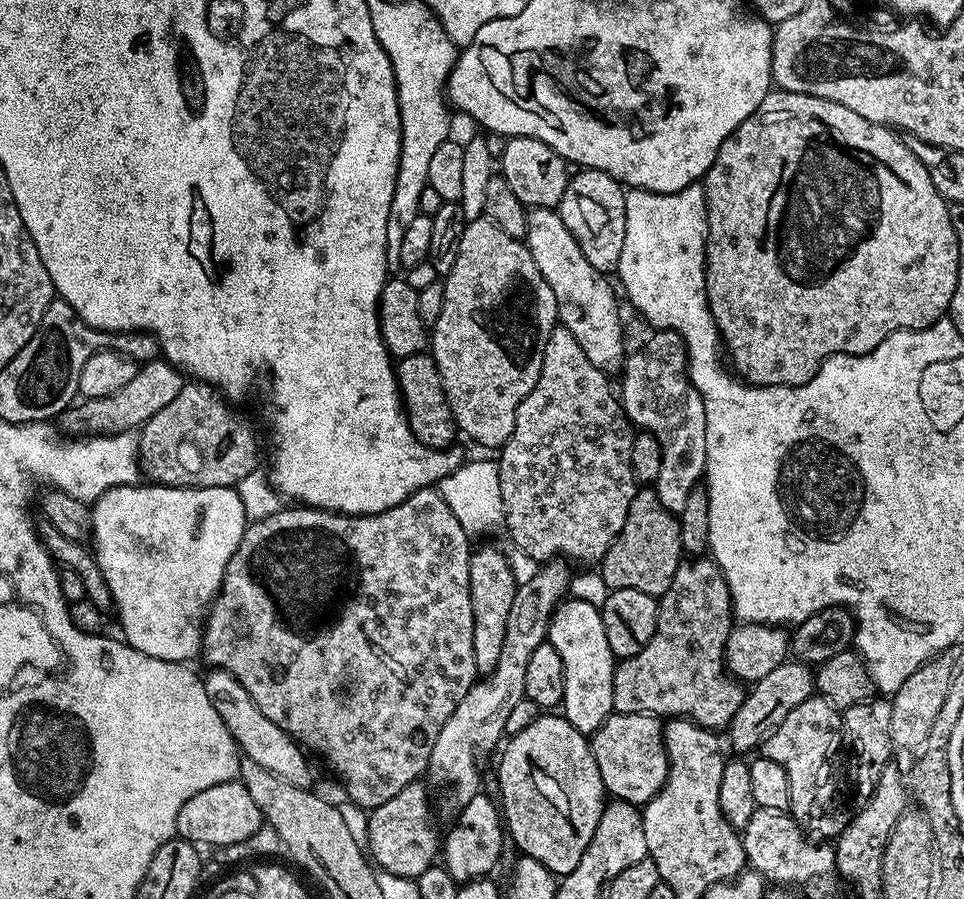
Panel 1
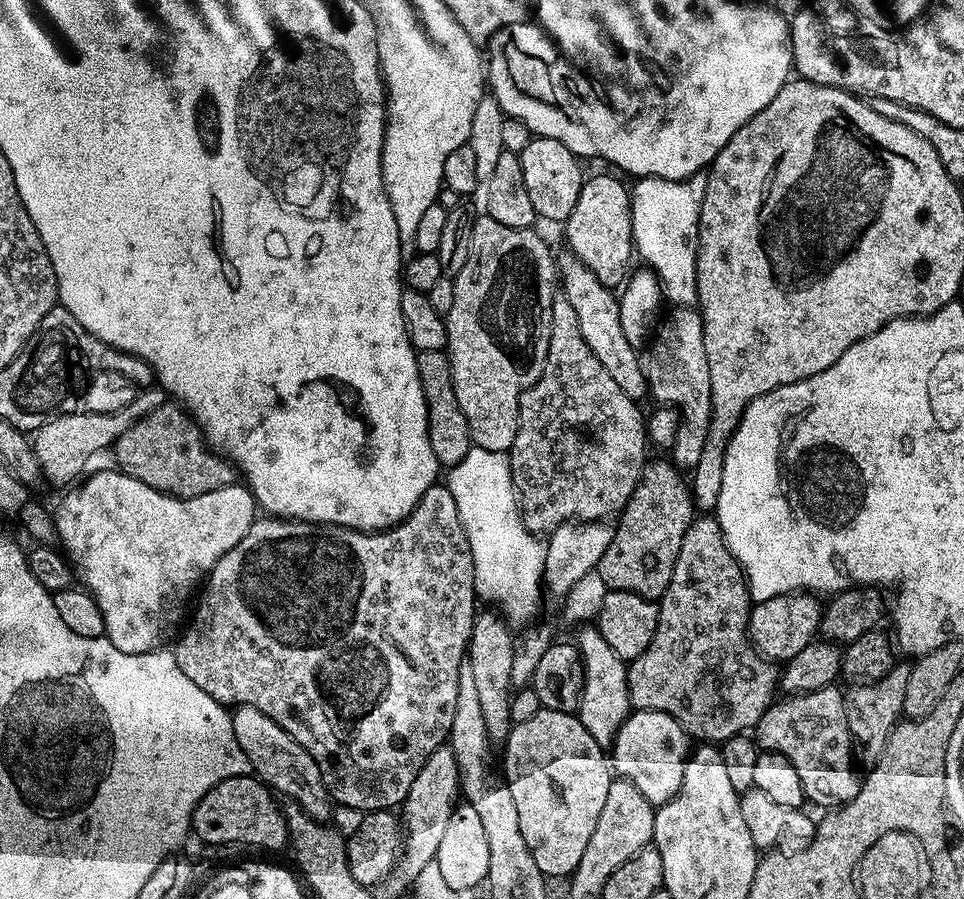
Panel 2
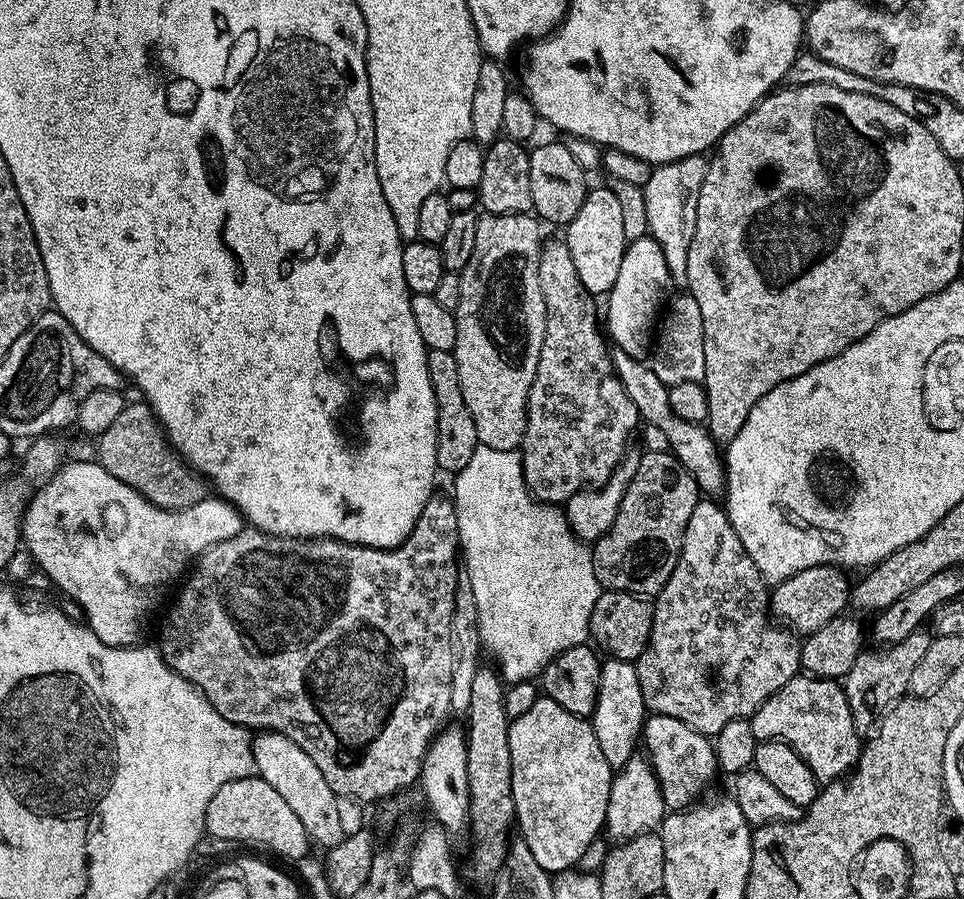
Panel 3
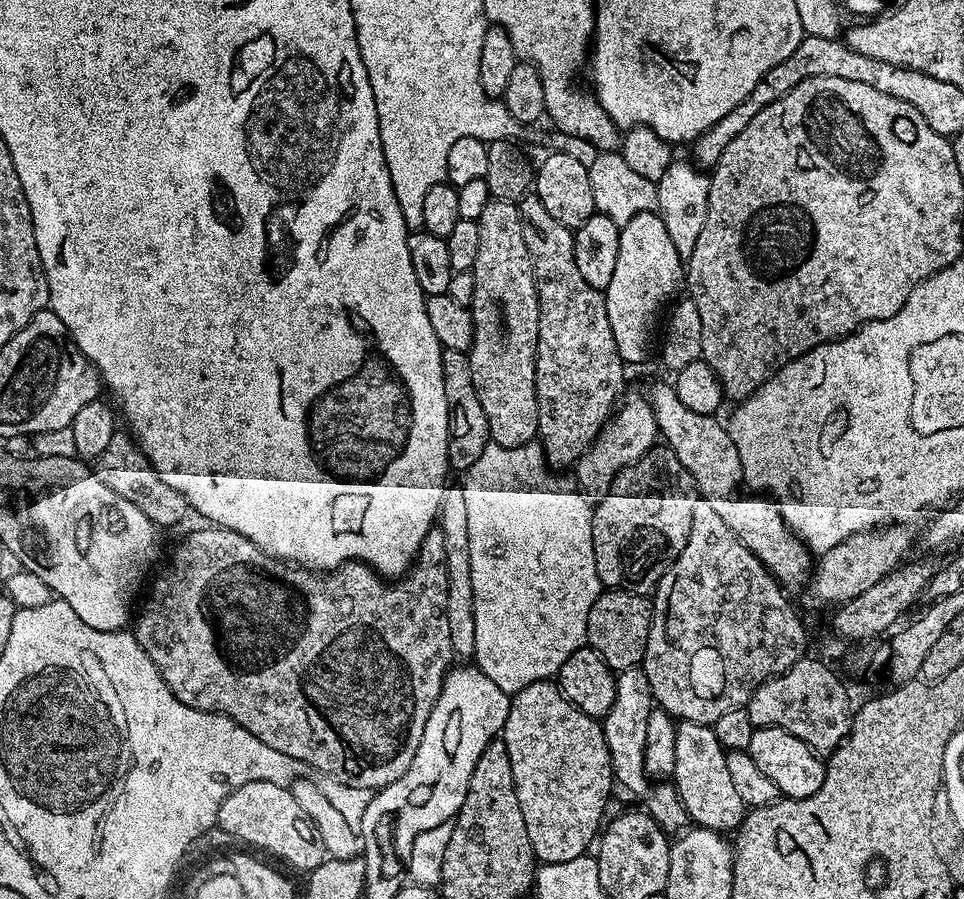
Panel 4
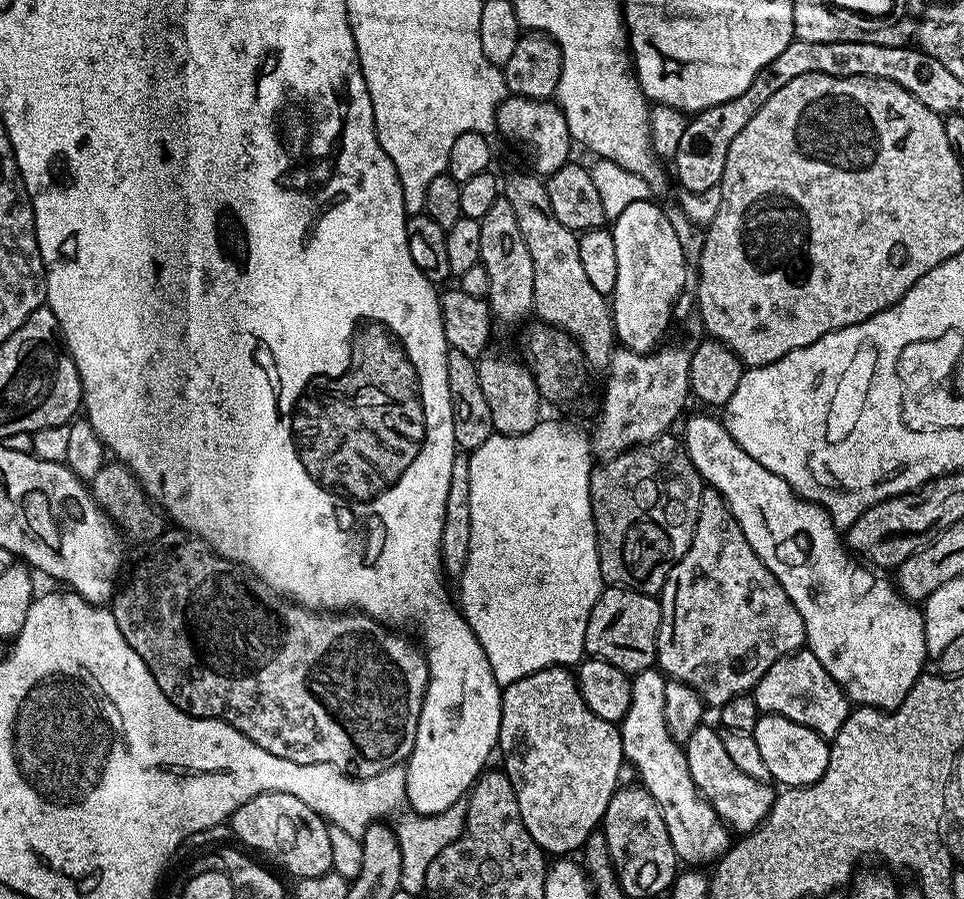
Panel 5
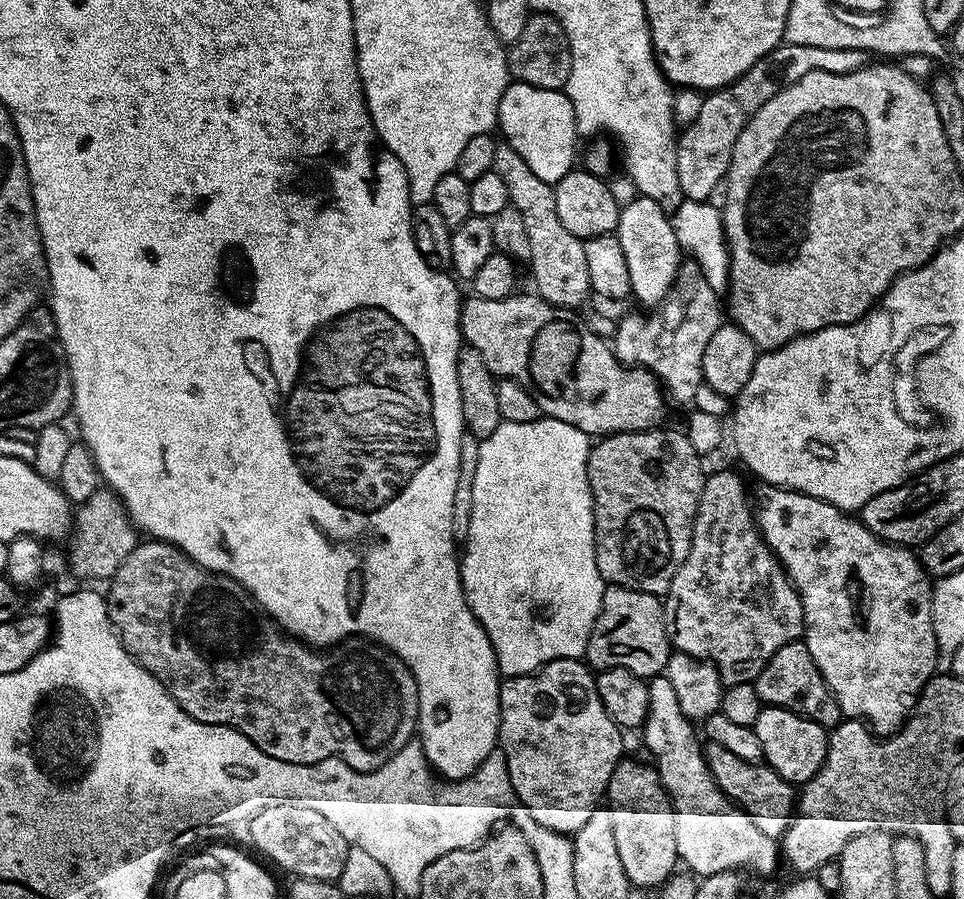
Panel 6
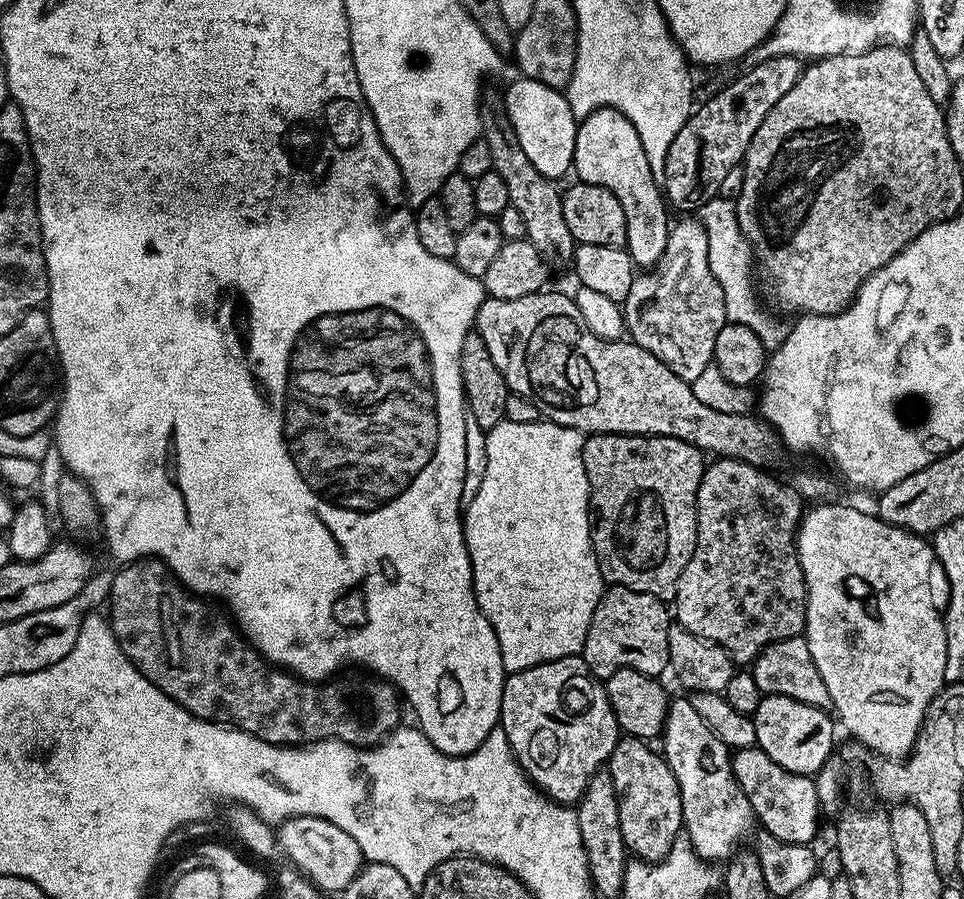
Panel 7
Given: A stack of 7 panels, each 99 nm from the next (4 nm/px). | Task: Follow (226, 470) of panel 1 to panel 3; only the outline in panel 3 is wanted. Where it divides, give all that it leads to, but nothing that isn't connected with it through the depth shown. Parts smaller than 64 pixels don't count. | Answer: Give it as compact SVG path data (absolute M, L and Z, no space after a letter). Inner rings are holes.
M146 402L140 404L125 403L122 414L118 414L118 418L114 418L114 422L98 437L100 444L96 448L95 459L110 474L114 474L114 478L118 478L118 482L126 482L126 486L130 486L134 490L138 490L138 494L142 494L142 498L146 498L154 506L165 508L166 510L186 510L186 506L198 506L198 502L209 499L210 484L205 480L191 464L180 459L176 449L168 442L160 421L156 419L156 415L152 412L152 407Z

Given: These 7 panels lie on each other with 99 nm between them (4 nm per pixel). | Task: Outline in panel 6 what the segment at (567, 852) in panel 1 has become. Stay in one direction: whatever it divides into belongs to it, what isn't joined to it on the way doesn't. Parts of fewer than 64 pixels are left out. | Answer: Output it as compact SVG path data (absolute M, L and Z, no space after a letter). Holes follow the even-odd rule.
M583 659L555 660L542 665L537 672L531 672L525 676L509 676L501 683L498 748L504 754L504 761L508 767L508 781L512 783L512 792L524 803L524 808L528 811L526 813L527 819L534 821L535 824L541 824L550 830L565 834L574 834L578 830L582 830L582 825L590 819L590 814L594 814L594 810L601 807L608 790L610 774L614 774L616 765L625 755L624 736L625 733L610 718L610 714L606 714L606 706L602 706L602 698L598 698L596 676L593 669Z

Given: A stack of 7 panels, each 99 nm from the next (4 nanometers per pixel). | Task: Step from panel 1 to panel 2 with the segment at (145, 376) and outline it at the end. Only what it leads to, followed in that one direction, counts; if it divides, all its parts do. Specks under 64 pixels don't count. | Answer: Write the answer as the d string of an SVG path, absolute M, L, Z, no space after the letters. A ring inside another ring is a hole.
M149 386L137 391L136 400L129 408L118 410L114 414L90 414L83 410L53 415L41 428L35 429L31 437L32 449L40 463L40 471L45 481L52 484L68 484L81 479L80 471L92 460L95 452L104 452L113 447L116 439L141 416L148 416L150 410L166 402L166 393L159 386ZM80 476L80 477L79 477ZM77 479L77 480L76 480ZM71 480L76 480L72 481Z

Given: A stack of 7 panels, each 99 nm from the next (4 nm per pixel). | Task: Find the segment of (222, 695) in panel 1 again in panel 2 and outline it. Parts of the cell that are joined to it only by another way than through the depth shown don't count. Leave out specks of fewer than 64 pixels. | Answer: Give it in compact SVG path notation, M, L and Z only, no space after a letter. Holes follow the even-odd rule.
M239 705L231 713L231 718L234 738L238 738L238 746L242 746L251 771L273 793L281 797L289 796L287 799L297 804L308 816L321 822L327 821L334 804L322 782L322 774L314 758L310 758L310 754L306 754L306 750L298 746L298 742L294 742L294 738L290 738L290 734L286 734L282 726L278 726L278 722L266 718L266 714L262 714L262 710L254 710L254 706Z

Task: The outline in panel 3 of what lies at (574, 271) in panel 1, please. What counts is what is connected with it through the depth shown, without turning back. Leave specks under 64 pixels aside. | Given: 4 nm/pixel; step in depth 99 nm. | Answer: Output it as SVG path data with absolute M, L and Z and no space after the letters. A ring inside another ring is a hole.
M616 350L612 352L612 370L622 382L622 390L626 390L630 402L638 406L641 421L645 425L653 424L668 439L667 447L694 478L697 488L708 494L723 493L726 488L726 468L722 463L721 453L720 456L716 453L719 452L717 444L712 441L712 435L704 424L686 422L673 416L668 405L669 385L664 384L658 374L654 374L651 363L635 360L630 358L630 354Z

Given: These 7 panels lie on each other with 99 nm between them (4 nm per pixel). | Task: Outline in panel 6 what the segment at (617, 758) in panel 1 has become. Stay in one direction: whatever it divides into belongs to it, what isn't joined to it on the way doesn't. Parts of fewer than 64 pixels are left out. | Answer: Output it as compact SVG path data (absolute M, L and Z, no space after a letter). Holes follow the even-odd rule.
M709 743L706 755L710 774L725 796L737 808L743 808L750 818L754 818L754 826L758 826L762 834L783 837L798 804L797 789L783 780L773 768L769 768L767 763L738 758L738 754L730 754L730 750L717 744Z

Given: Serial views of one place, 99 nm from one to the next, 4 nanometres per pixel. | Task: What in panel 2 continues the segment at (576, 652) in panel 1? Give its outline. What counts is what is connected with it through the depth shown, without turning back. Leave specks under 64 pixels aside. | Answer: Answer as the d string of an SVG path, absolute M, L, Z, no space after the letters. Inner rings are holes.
M584 626L578 639L580 657L584 667L584 689L580 695L580 707L578 715L582 726L598 742L602 749L611 749L612 743L616 741L618 730L622 722L630 715L630 705L628 702L628 664L610 650L606 643L606 638L602 638L599 627ZM592 627L592 628L588 628Z

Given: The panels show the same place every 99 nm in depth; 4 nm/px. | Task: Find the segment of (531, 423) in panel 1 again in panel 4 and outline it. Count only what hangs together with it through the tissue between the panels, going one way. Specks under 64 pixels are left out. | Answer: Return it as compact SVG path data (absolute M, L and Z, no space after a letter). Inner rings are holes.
M534 194L518 202L522 218L522 238L530 250L530 262L536 275L536 293L540 303L538 314L538 346L536 347L536 393L538 394L538 443L544 449L545 461L553 469L575 465L591 446L594 438L612 419L624 388L624 359L614 346L614 330L610 330L610 314L606 314L604 293L590 286L574 262L573 229L562 226L542 206Z

